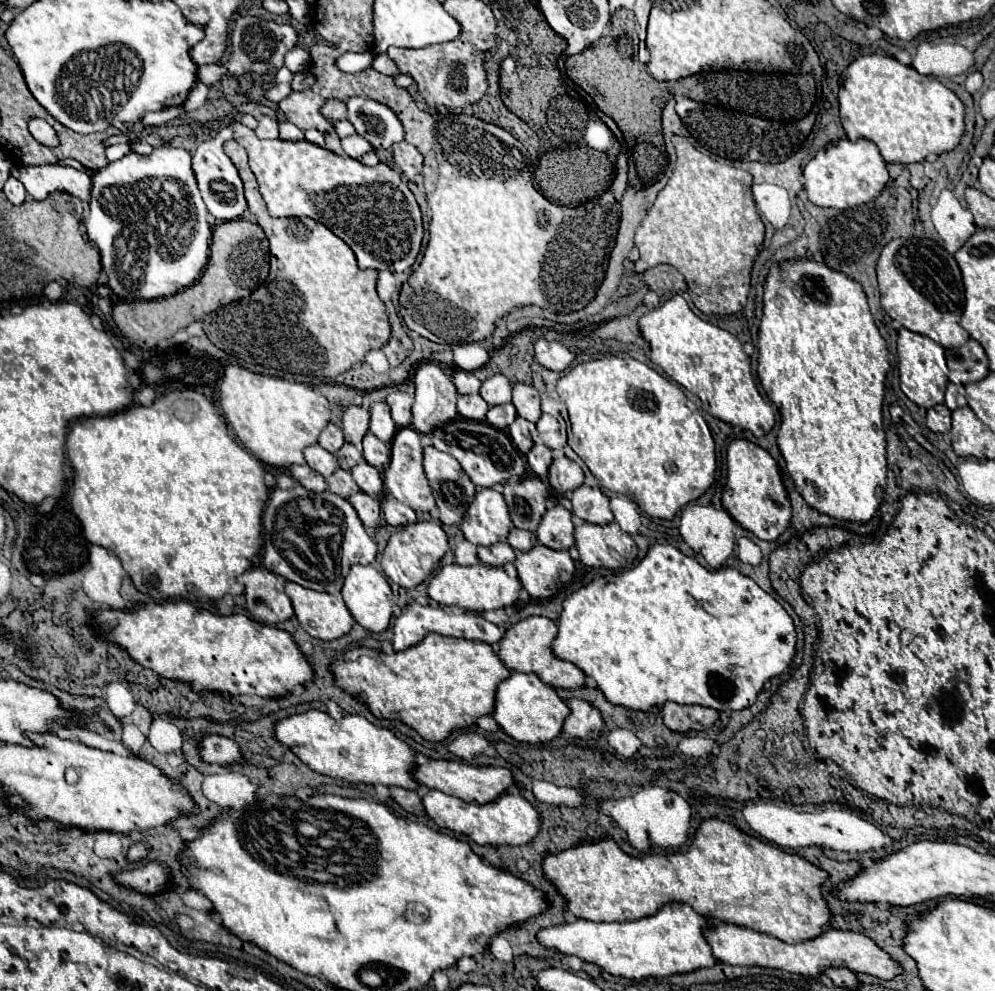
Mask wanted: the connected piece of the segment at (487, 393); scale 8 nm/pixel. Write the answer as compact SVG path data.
M495 374L483 382L479 394L489 406L505 404L505 402L511 402L511 384L503 374Z

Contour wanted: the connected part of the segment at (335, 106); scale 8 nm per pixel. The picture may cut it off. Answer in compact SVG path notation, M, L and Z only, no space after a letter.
M338 99L328 100L321 108L320 113L330 122L337 122L347 118L347 108Z

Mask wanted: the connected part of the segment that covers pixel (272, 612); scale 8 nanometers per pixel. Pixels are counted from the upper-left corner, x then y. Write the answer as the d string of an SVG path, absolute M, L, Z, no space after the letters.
M253 568L241 574L245 584L247 612L263 624L279 624L293 618L293 606L283 586L285 578L269 572L267 568Z

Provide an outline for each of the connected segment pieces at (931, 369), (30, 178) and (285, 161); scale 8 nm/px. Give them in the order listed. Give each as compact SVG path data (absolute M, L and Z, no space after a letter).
M901 328L898 331L897 354L903 394L911 402L915 402L917 406L923 406L923 408L931 408L935 404L941 404L943 396L945 396L945 386L949 382L945 348L927 336L921 336L921 334L915 334L907 328Z
M13 166L11 176L21 180L25 190L35 200L45 200L53 192L69 192L83 202L89 202L91 178L85 172L67 166Z
M233 122L233 138L247 150L249 166L259 182L259 192L269 208L271 216L309 217L321 224L325 224L331 232L335 232L341 240L345 240L357 256L359 268L373 268L373 270L391 270L391 272L405 272L415 264L415 258L421 248L423 226L421 226L421 210L401 180L401 176L389 168L387 164L377 164L369 168L355 158L337 156L335 152L311 144L307 140L301 142L287 142L287 140L259 140L253 130L243 126L241 122Z

